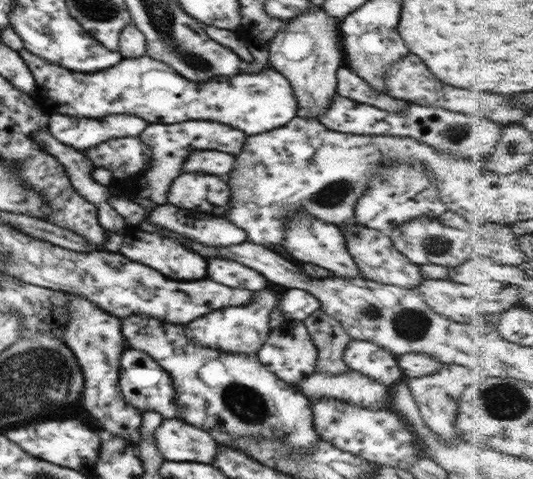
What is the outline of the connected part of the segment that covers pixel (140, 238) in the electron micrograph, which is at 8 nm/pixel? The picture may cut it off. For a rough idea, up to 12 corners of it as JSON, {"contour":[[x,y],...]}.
{"contour":[[134,232],[117,252],[174,280],[200,280],[206,260],[176,240]]}

